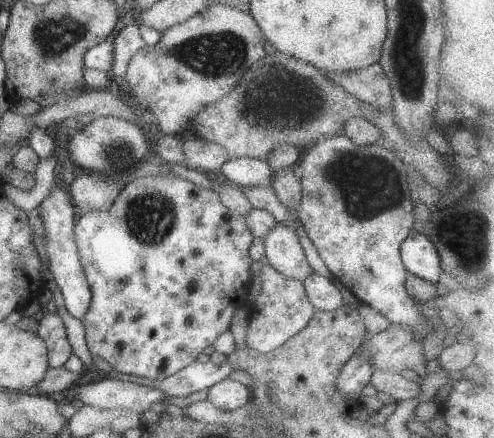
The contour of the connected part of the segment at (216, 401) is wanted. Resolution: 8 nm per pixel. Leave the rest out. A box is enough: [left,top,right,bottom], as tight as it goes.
[206,379,250,411]

